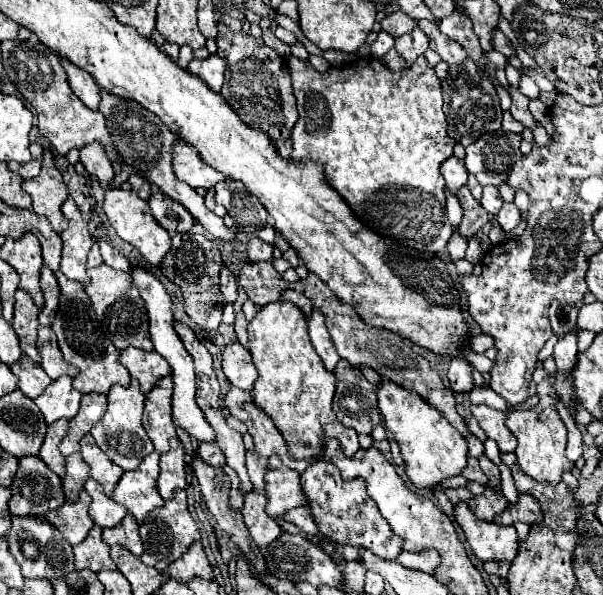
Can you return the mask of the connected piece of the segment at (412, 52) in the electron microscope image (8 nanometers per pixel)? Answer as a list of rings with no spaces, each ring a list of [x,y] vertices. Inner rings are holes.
[[[415,27],[411,33],[395,39],[395,49],[411,65],[411,63],[415,63],[415,59],[419,55],[423,55],[429,49],[429,37],[419,27]]]

